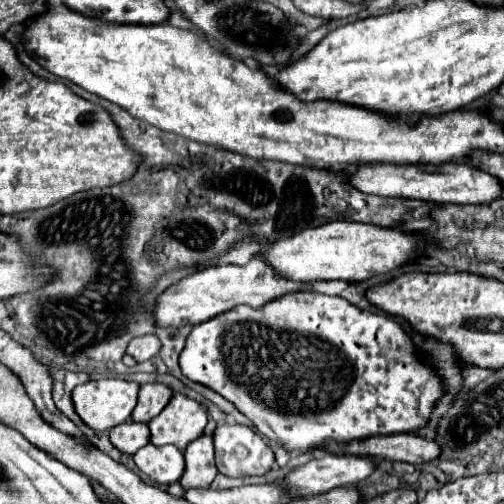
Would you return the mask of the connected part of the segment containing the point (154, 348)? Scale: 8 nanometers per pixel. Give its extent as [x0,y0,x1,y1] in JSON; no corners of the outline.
[126,335,160,361]

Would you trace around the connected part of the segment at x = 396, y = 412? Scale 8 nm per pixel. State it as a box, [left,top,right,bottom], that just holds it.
[180,293,446,453]

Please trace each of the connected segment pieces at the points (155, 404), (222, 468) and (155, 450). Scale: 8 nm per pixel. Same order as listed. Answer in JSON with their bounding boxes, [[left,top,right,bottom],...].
[[132,383,174,423],[214,423,274,477],[132,443,184,483]]

